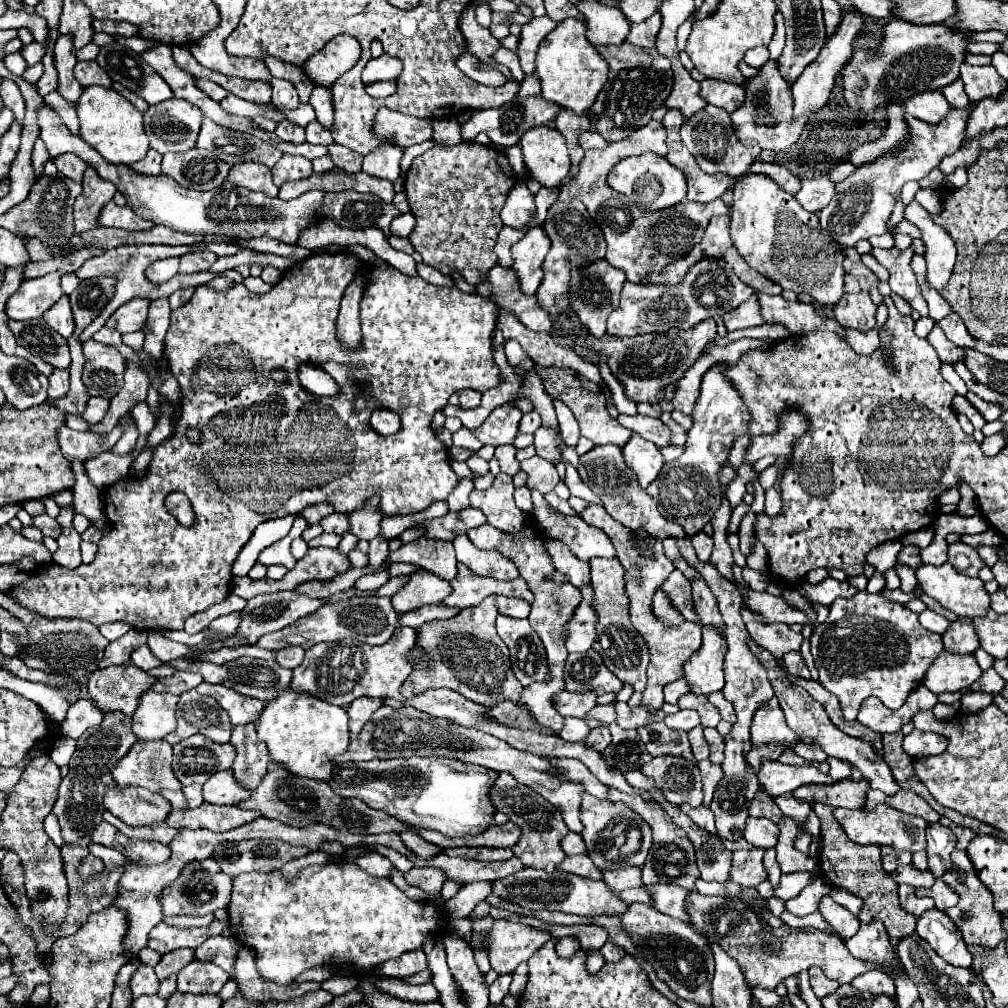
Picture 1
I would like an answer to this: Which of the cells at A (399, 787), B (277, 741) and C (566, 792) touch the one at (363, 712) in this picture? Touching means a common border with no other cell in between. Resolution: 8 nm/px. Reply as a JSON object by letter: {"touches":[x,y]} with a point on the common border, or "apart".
{"A":"apart","B":{"touches":[347,724]},"C":{"touches":[368,720]}}

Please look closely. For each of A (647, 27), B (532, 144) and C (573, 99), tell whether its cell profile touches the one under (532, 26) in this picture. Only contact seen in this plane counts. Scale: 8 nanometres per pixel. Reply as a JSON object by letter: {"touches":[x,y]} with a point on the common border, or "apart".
{"A":"apart","B":"apart","C":{"touches":[538,48]}}

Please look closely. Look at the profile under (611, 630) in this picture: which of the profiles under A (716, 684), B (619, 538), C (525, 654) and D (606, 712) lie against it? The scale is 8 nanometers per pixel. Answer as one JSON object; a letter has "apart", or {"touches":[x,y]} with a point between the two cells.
{"A":"apart","B":{"touches":[632,624]},"C":"apart","D":"apart"}

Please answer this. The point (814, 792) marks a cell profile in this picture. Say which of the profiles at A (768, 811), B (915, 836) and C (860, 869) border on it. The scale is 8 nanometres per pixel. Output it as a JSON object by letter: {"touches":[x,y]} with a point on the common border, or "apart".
{"A":"apart","B":{"touches":[849,808]},"C":{"touches":[825,804]}}

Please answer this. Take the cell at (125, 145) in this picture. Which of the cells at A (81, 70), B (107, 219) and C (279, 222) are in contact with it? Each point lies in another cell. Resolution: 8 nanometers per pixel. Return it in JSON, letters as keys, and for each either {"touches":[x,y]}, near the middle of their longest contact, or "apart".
{"A":{"touches":[98,85]},"B":"apart","C":{"touches":[100,153]}}

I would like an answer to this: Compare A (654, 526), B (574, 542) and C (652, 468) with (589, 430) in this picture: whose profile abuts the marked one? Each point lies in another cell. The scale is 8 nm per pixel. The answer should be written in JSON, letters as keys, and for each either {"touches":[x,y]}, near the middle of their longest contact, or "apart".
{"A":{"touches":[610,443]},"B":"apart","C":{"touches":[627,441]}}

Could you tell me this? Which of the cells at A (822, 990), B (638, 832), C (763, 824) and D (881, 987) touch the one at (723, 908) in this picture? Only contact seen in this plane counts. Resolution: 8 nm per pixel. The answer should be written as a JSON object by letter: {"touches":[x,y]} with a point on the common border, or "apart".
{"A":{"touches":[823,972]},"B":"apart","C":"apart","D":{"touches":[873,969]}}

